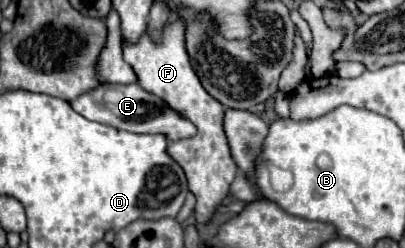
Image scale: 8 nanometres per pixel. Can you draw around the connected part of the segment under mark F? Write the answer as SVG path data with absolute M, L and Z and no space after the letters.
M182 19L168 23L164 27L162 43L156 45L148 35L142 35L138 43L124 47L124 61L130 63L138 77L138 85L148 93L164 99L172 111L180 111L184 119L192 119L192 125L198 129L192 139L180 139L168 143L168 155L184 169L188 179L188 189L196 197L196 221L210 223L214 211L222 205L224 197L230 193L230 185L236 177L236 163L230 157L228 141L224 135L224 107L206 93L200 79L196 77L188 53L184 47L184 23Z

